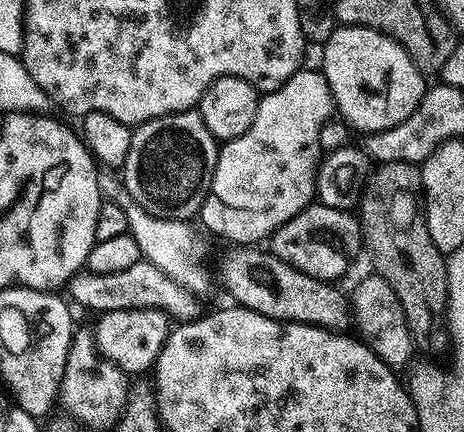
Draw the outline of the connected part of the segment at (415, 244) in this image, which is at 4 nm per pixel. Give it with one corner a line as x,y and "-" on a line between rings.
390,162
380,164
368,178
364,188
364,197
358,205
358,219
362,233
362,244
372,255
375,275
381,276
394,290
398,302
404,311
413,337
428,336
436,327
441,327
441,313
448,302
448,262
445,253
434,246
434,238
430,238
430,230
426,226
426,217
422,207
422,189
420,186
420,170
417,165
406,162

